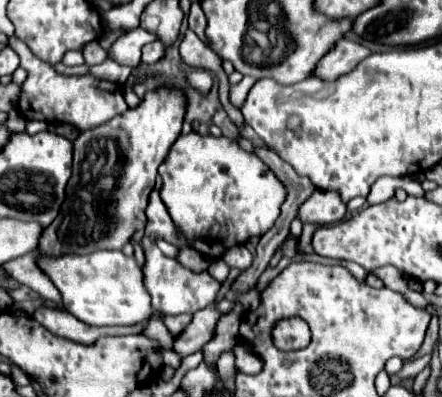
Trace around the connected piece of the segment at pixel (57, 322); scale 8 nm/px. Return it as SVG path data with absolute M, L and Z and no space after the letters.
M40 305L34 311L34 317L44 325L48 331L74 339L78 343L94 343L98 337L104 335L128 335L142 333L142 329L148 325L150 319L146 319L140 325L112 326L112 327L86 327L82 321L76 317L68 315L64 309L52 309L46 305Z

